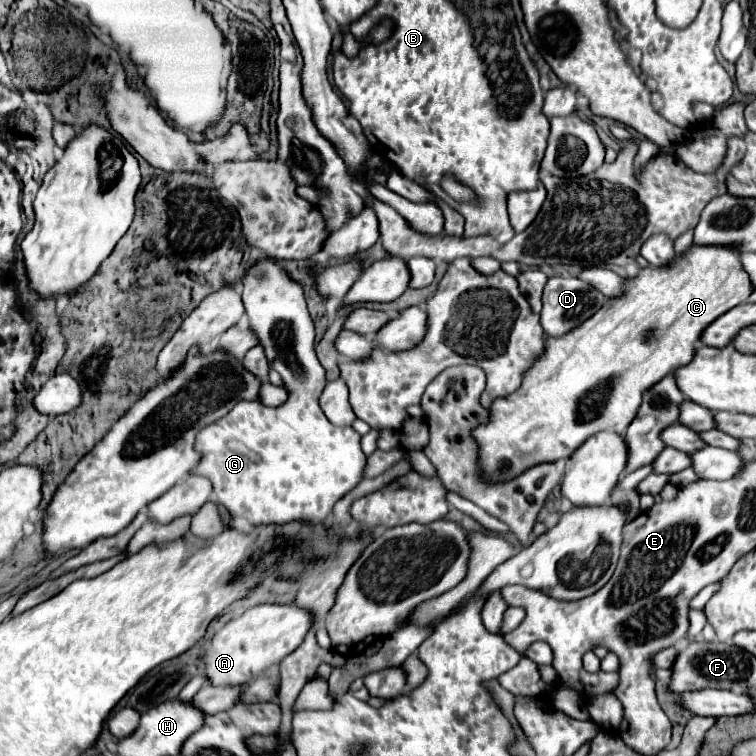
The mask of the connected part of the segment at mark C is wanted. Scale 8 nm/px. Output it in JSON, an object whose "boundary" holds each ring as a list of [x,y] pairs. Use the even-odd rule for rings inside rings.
{"boundary":[[[692,246],[692,250],[680,258],[674,258],[668,266],[664,268],[642,268],[640,274],[636,278],[632,278],[630,282],[626,282],[626,296],[622,298],[612,298],[606,302],[606,306],[602,310],[598,310],[598,314],[594,314],[594,318],[588,318],[582,326],[578,326],[578,330],[572,330],[570,334],[564,334],[562,338],[546,338],[546,354],[544,358],[538,358],[538,362],[526,372],[526,378],[520,386],[518,392],[510,394],[508,398],[498,398],[492,404],[492,418],[488,424],[482,424],[474,430],[474,438],[478,438],[480,444],[480,462],[482,462],[482,474],[486,474],[488,482],[504,482],[514,478],[514,474],[520,474],[522,470],[538,464],[538,462],[556,462],[562,458],[568,458],[590,434],[598,432],[598,430],[618,430],[620,434],[630,426],[632,418],[638,412],[638,406],[642,402],[642,390],[654,386],[658,380],[662,380],[666,374],[674,372],[678,366],[686,366],[692,362],[692,358],[696,356],[696,342],[700,340],[702,332],[722,314],[726,314],[730,308],[746,302],[746,298],[750,296],[752,286],[746,278],[746,272],[742,270],[742,264],[738,262],[738,250],[726,250],[726,246]]]}

